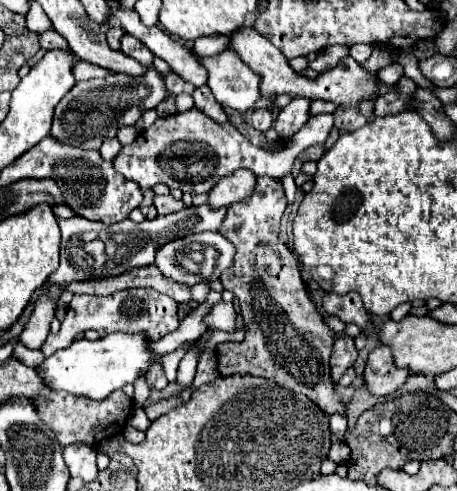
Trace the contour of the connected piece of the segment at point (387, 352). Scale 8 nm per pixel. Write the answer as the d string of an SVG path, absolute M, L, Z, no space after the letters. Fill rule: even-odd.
M380 344L370 352L364 370L364 382L374 396L394 394L408 378L408 370L396 368L392 360L392 350L386 344Z

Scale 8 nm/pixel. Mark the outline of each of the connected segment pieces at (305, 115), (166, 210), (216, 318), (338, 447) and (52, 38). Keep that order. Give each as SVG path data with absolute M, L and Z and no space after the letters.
M300 96L300 100L292 100L284 106L276 118L276 132L280 139L291 138L310 118L310 102Z
M168 194L168 196L154 196L154 206L156 206L156 210L158 210L160 216L164 216L164 214L172 214L172 212L178 212L178 210L186 208L182 200L172 198L170 194Z
M216 302L210 312L204 316L204 324L206 326L212 326L216 330L224 330L224 332L234 332L236 326L234 326L234 320L236 320L236 310L232 306L232 302Z
M334 442L328 454L330 460L334 460L336 464L346 464L350 460L350 448L346 442Z
M46 30L40 34L40 48L42 50L54 50L54 48L68 48L66 40L56 30Z

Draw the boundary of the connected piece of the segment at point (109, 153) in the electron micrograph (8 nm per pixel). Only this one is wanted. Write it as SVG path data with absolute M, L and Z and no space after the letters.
M112 138L112 140L106 140L104 144L102 144L102 148L100 148L100 154L102 154L102 158L104 160L114 160L116 158L116 152L120 152L120 148L122 148L122 144L116 140L116 138Z

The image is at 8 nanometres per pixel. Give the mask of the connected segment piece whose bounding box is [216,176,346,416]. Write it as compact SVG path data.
M258 176L252 196L228 206L220 234L236 246L236 256L234 266L220 280L240 300L246 336L242 342L222 342L216 346L218 372L220 376L252 374L268 378L290 392L308 396L328 416L346 414L346 406L330 376L330 352L336 334L308 298L298 260L280 240L280 218L286 204L282 182Z

